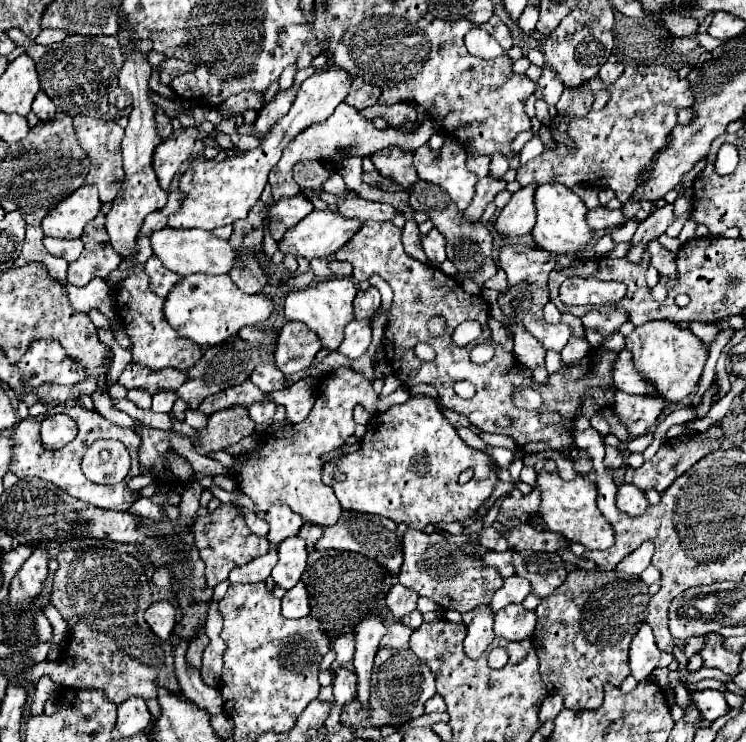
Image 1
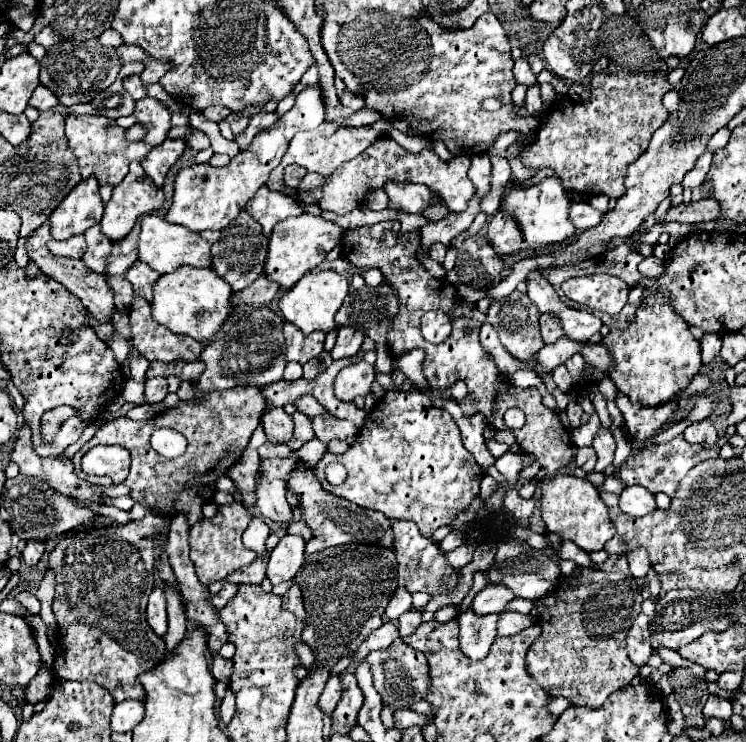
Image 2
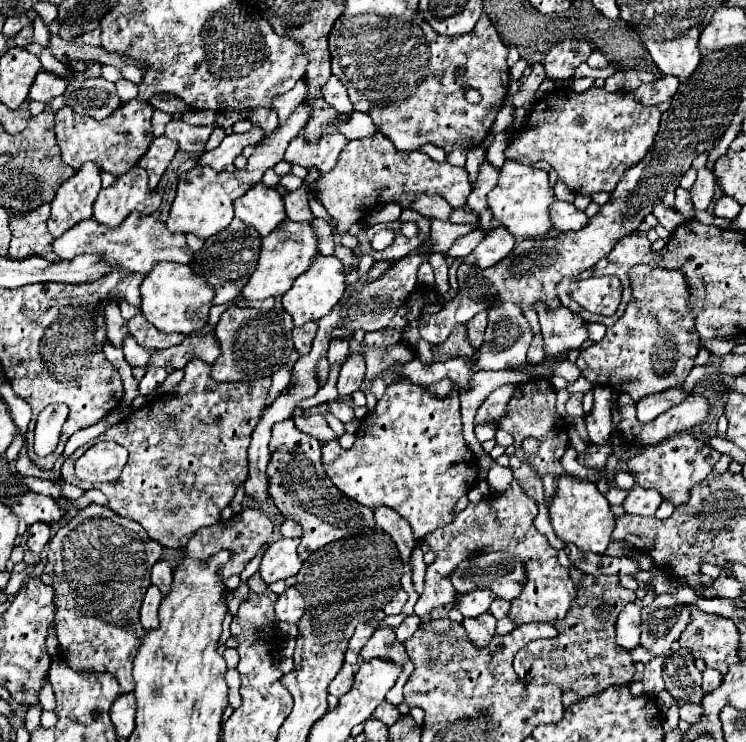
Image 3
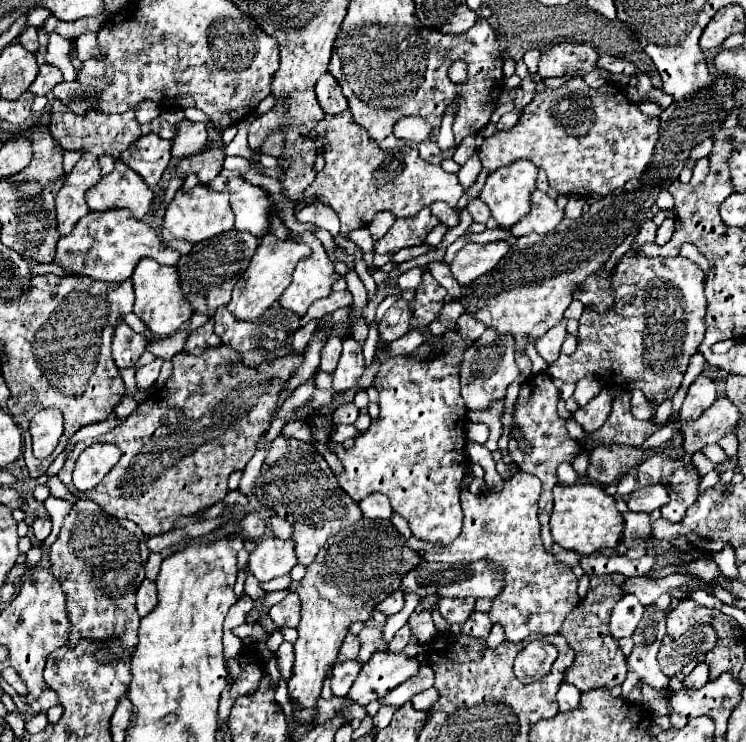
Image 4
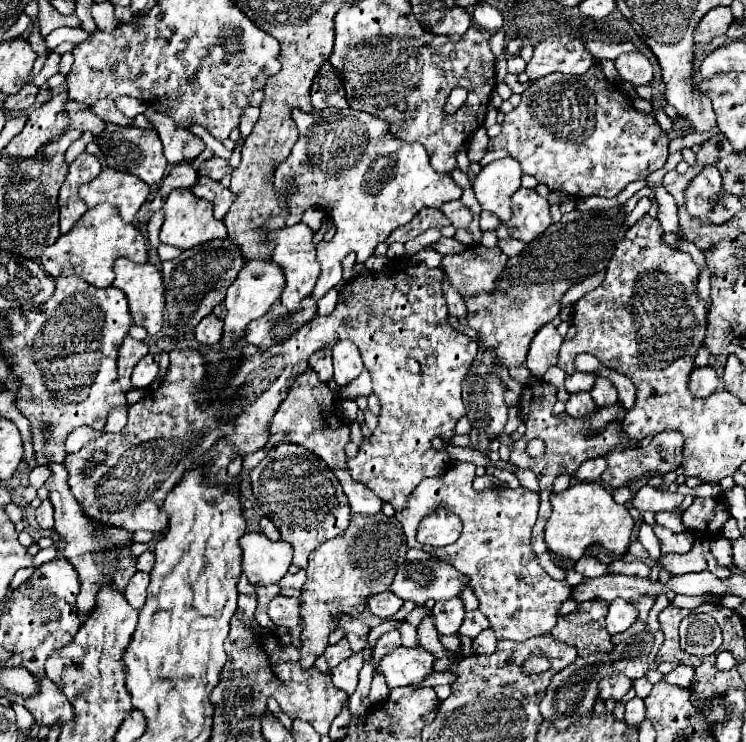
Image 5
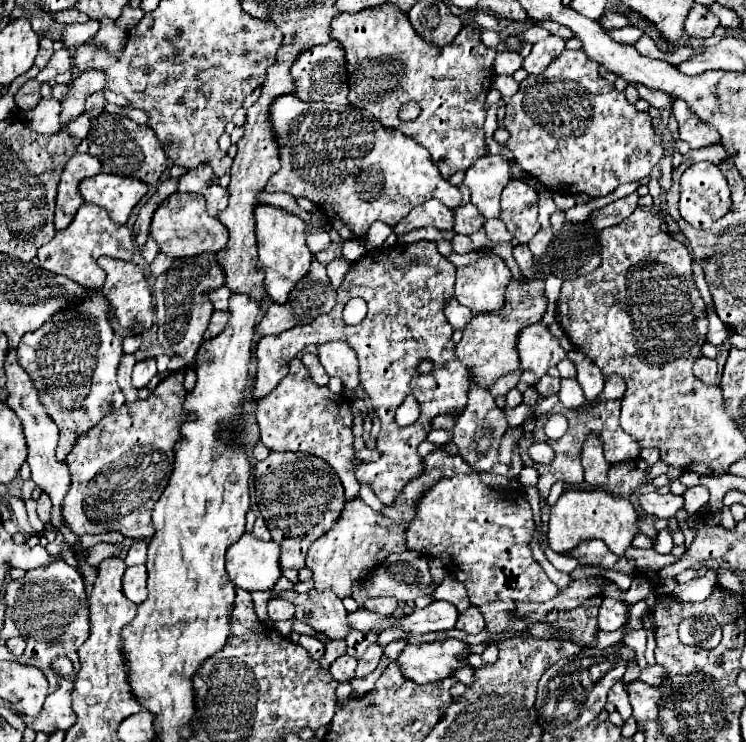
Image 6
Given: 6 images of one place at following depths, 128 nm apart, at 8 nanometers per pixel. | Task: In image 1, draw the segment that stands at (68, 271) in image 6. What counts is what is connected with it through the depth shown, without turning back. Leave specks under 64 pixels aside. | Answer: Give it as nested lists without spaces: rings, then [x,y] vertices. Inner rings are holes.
[[[166,226],[162,230],[154,230],[150,234],[150,242],[152,242],[154,256],[162,260],[164,268],[180,276],[188,276],[196,272],[226,274],[236,260],[236,252],[232,252],[228,240],[220,240],[212,232],[206,232],[206,230],[176,230]],[[44,238],[44,248],[56,256],[56,258],[64,258],[66,262],[74,262],[80,258],[84,244],[80,238],[76,240],[60,240],[60,238]]]

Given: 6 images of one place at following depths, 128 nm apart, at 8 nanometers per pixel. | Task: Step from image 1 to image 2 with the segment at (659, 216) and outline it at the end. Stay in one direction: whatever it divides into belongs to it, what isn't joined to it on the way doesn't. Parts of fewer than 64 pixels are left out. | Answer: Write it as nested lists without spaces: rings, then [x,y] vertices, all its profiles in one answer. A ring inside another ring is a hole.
[[[714,198],[700,200],[700,202],[690,202],[688,206],[680,204],[676,208],[670,208],[664,222],[676,220],[676,222],[686,222],[686,224],[698,224],[706,220],[716,220],[722,214],[720,202]]]

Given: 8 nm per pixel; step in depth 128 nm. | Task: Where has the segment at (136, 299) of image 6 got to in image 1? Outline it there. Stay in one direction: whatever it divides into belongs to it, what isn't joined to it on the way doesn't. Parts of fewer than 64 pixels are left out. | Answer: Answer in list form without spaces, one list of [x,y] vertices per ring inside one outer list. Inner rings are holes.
[[[190,274],[180,278],[166,296],[164,302],[164,316],[168,324],[178,332],[182,338],[190,338],[194,344],[200,346],[214,346],[224,342],[226,338],[238,334],[244,326],[258,326],[262,324],[272,312],[272,300],[266,294],[246,294],[236,284],[232,284],[228,274],[208,276],[208,274]]]

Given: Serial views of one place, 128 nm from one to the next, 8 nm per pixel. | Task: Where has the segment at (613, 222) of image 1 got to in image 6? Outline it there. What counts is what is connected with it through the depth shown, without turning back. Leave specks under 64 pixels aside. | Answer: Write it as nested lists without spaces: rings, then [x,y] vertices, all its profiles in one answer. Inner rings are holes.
[[[510,180],[502,190],[500,198],[500,220],[506,224],[508,232],[520,242],[526,244],[540,230],[536,220],[538,216],[538,194],[522,180]]]

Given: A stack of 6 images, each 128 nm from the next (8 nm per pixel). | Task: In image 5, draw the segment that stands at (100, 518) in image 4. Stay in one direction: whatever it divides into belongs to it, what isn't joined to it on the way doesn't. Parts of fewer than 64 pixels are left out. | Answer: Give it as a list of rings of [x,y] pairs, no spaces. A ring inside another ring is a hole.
[[[48,462],[46,466],[52,472],[50,478],[44,482],[44,486],[50,492],[50,502],[54,506],[54,520],[56,520],[54,528],[66,540],[64,558],[76,568],[80,576],[80,594],[78,594],[76,604],[78,604],[78,614],[86,618],[88,612],[94,608],[94,596],[100,590],[100,584],[112,584],[116,590],[124,592],[128,580],[134,576],[136,558],[128,556],[126,550],[122,550],[124,546],[130,544],[132,532],[124,532],[120,528],[108,528],[104,524],[92,524],[92,520],[88,520],[84,512],[80,512],[80,506],[76,504],[76,498],[72,496],[68,488],[68,472],[64,464]]]

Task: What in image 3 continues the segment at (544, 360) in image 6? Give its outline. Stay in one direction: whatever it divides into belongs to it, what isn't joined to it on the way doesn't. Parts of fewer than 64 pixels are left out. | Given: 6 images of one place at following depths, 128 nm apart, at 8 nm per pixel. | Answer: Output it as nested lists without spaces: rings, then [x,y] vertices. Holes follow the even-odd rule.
[[[540,304],[536,310],[540,316],[540,334],[544,340],[546,358],[558,358],[572,348],[580,348],[588,338],[584,320],[568,308],[560,306],[556,312],[548,314],[544,304]]]

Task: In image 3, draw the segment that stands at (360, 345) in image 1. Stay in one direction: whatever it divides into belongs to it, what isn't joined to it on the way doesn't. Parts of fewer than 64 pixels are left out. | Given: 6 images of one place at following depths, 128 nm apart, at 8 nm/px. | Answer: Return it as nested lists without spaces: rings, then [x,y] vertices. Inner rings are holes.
[[[334,338],[332,342],[330,342],[330,348],[328,348],[328,362],[330,364],[336,364],[336,362],[342,362],[342,360],[346,360],[346,356],[350,354],[350,350],[348,350],[348,344],[344,342],[344,340],[340,340],[340,338]]]

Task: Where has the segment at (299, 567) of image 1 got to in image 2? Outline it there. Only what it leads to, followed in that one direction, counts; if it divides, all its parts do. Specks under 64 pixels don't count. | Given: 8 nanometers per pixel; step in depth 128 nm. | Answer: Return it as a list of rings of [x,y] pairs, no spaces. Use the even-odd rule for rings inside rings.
[[[284,536],[280,538],[278,546],[272,550],[268,568],[266,568],[266,578],[272,584],[286,582],[294,578],[294,574],[300,570],[304,564],[304,540],[302,536]]]

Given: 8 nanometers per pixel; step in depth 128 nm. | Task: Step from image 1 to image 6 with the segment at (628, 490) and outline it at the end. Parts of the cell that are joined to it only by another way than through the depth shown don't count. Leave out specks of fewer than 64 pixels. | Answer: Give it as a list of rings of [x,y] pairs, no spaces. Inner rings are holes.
[[[650,492],[650,494],[642,494],[640,496],[640,508],[654,518],[674,518],[678,510],[684,508],[684,500],[682,496],[676,496],[672,492],[668,494],[658,494],[658,492]]]

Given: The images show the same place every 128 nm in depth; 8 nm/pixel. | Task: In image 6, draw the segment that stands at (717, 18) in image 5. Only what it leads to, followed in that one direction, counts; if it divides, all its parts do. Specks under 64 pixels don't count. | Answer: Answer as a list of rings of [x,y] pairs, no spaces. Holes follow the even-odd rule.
[[[694,4],[686,22],[684,22],[684,30],[688,36],[696,36],[696,38],[708,38],[712,36],[712,32],[718,28],[718,18],[706,10],[706,6],[702,4]]]

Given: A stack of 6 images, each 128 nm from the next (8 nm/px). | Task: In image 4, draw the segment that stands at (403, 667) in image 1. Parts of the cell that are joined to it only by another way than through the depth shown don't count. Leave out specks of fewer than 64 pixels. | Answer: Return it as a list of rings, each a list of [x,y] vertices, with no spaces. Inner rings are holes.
[[[364,626],[362,632],[358,634],[360,640],[360,652],[358,652],[358,660],[364,664],[374,652],[378,650],[386,650],[386,644],[382,642],[382,630],[376,626]]]

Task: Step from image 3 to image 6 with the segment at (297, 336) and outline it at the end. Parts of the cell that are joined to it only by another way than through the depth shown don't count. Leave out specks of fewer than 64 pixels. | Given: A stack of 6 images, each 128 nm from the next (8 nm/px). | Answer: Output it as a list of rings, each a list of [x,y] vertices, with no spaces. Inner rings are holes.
[[[284,94],[270,104],[268,120],[278,142],[282,168],[268,180],[266,192],[288,192],[292,196],[304,196],[312,200],[326,212],[332,228],[340,234],[339,244],[331,243],[327,249],[316,254],[317,260],[322,264],[340,257],[346,240],[362,238],[368,232],[370,224],[376,220],[388,226],[396,226],[404,216],[408,216],[414,206],[422,204],[428,198],[438,198],[448,208],[458,208],[462,202],[460,188],[450,186],[448,180],[440,176],[440,172],[432,164],[428,150],[416,144],[410,136],[404,136],[400,130],[384,128],[372,114],[362,108],[356,108],[352,104],[328,108],[328,104],[312,104],[300,100],[294,94]]]

